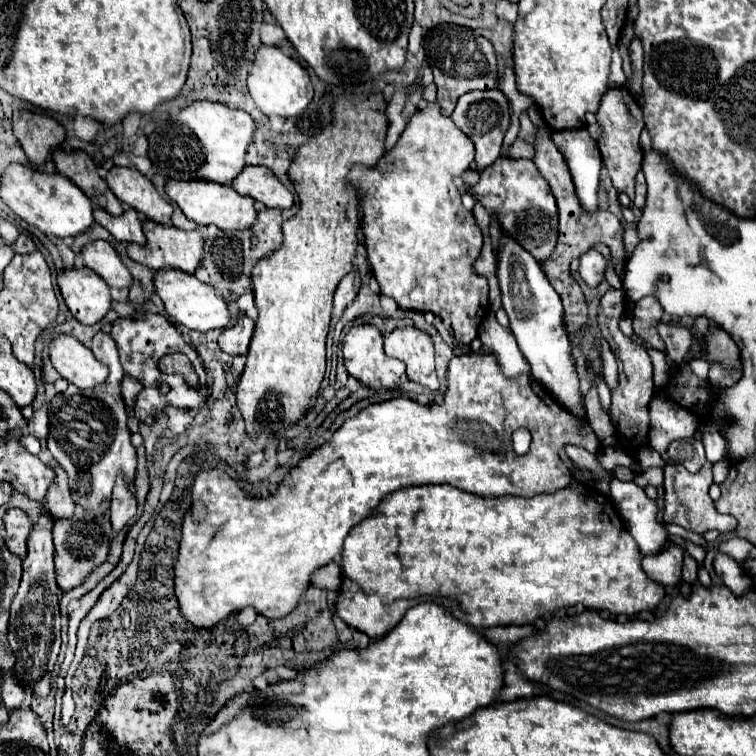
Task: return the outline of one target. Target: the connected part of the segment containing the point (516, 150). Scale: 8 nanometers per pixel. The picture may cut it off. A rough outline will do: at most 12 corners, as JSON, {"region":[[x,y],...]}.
{"region":[[516,140],[508,158],[532,158],[532,146]]}

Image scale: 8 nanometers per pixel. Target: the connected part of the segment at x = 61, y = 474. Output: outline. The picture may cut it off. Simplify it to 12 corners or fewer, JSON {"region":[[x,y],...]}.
{"region":[[62,468],[46,496],[54,520],[74,516],[68,476]]}

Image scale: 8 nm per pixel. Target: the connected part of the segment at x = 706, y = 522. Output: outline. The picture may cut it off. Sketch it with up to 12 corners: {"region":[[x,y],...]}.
{"region":[[712,462],[664,468],[664,520],[730,534],[736,518],[708,496]]}

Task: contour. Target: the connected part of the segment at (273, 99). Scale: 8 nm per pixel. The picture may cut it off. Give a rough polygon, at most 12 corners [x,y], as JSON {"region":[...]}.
{"region":[[260,46],[248,90],[266,116],[300,116],[314,94],[306,68]]}

